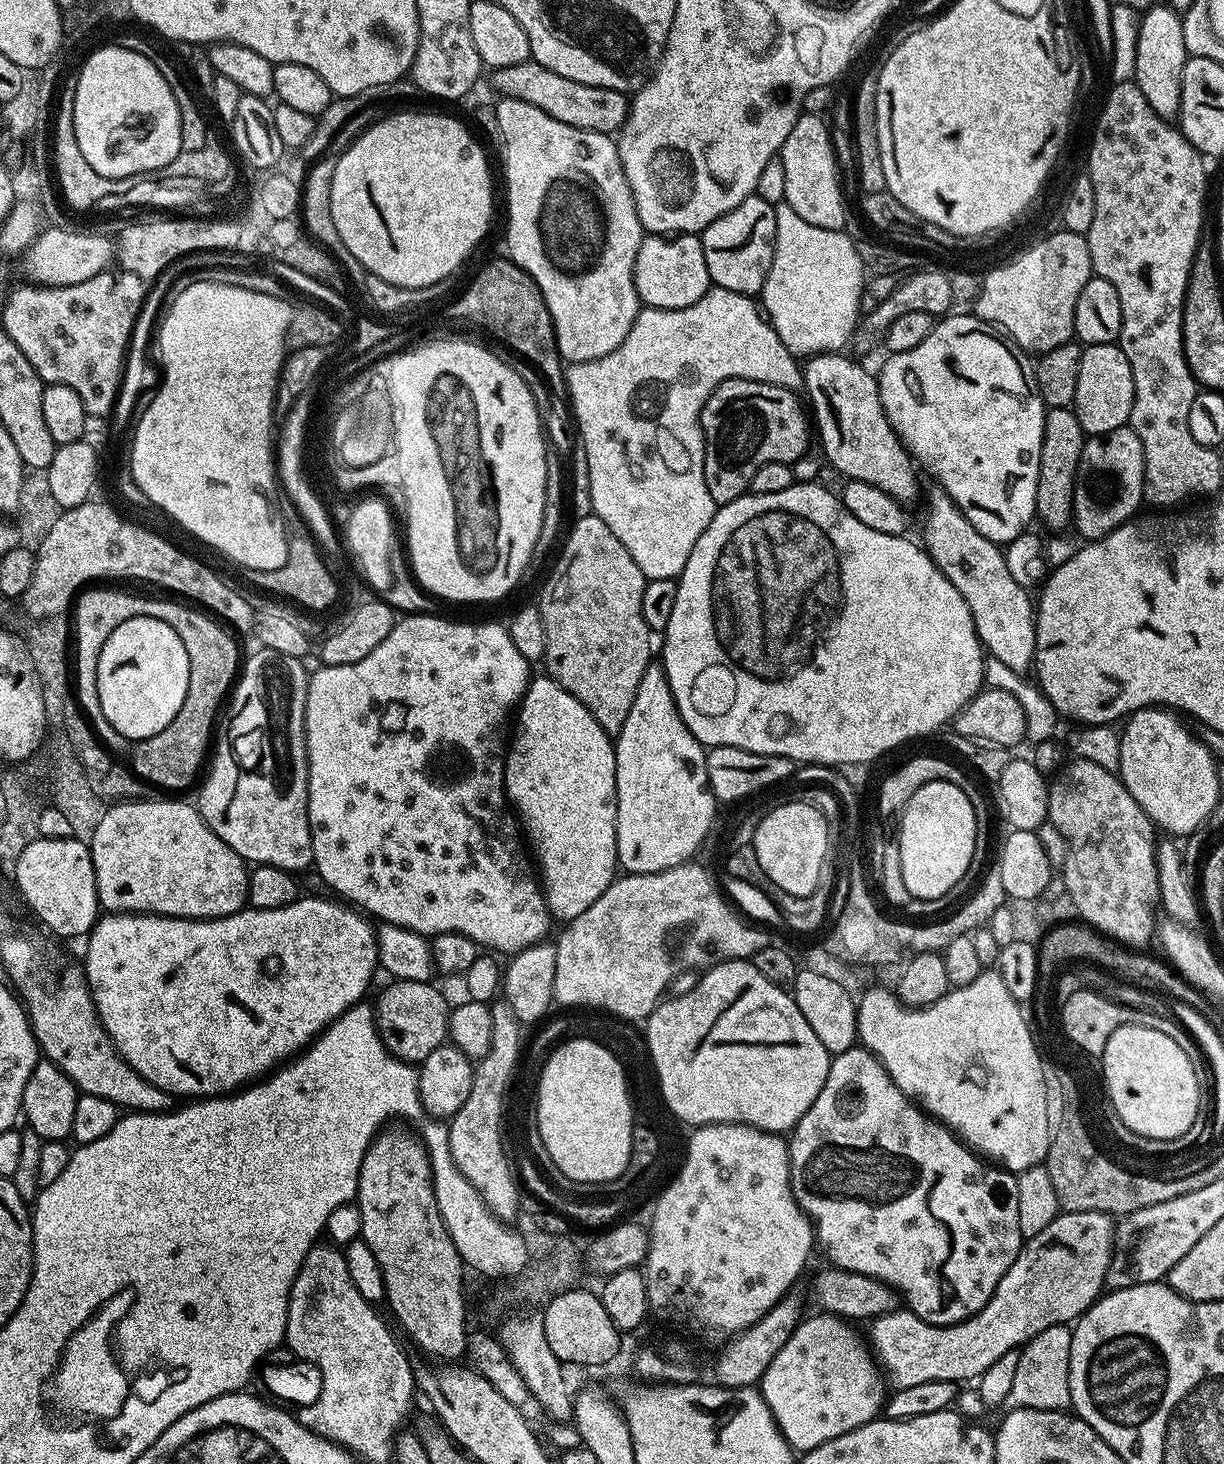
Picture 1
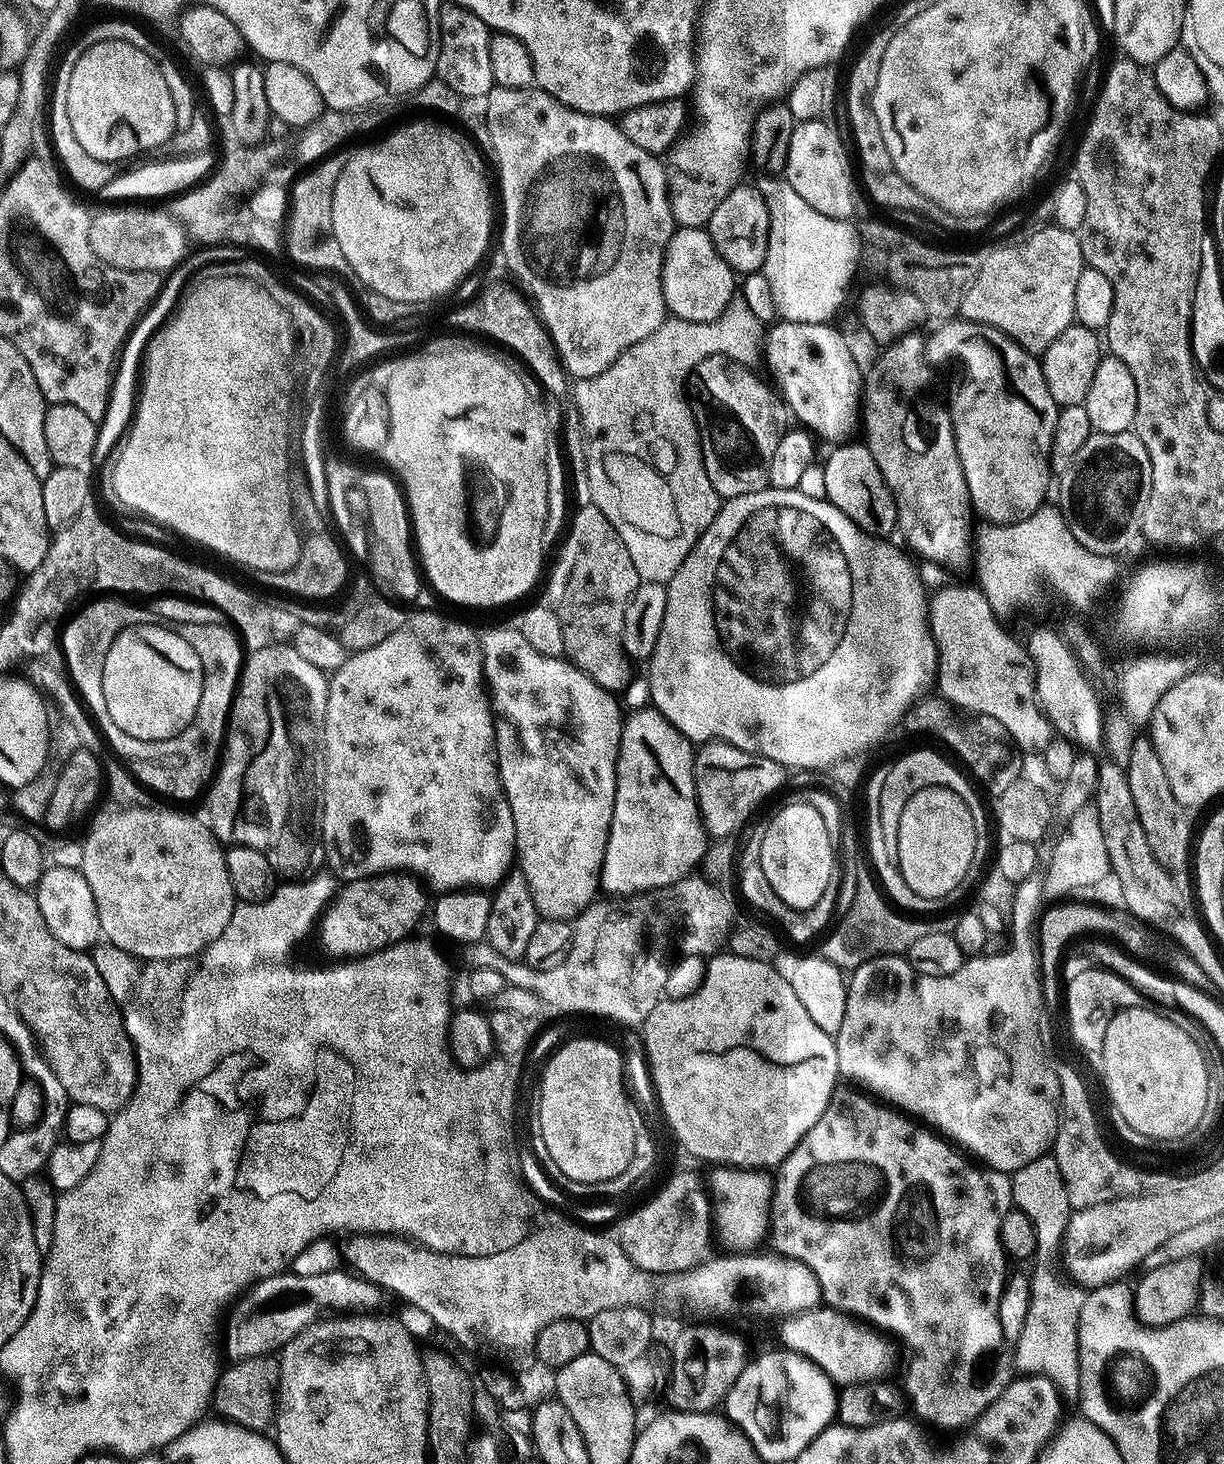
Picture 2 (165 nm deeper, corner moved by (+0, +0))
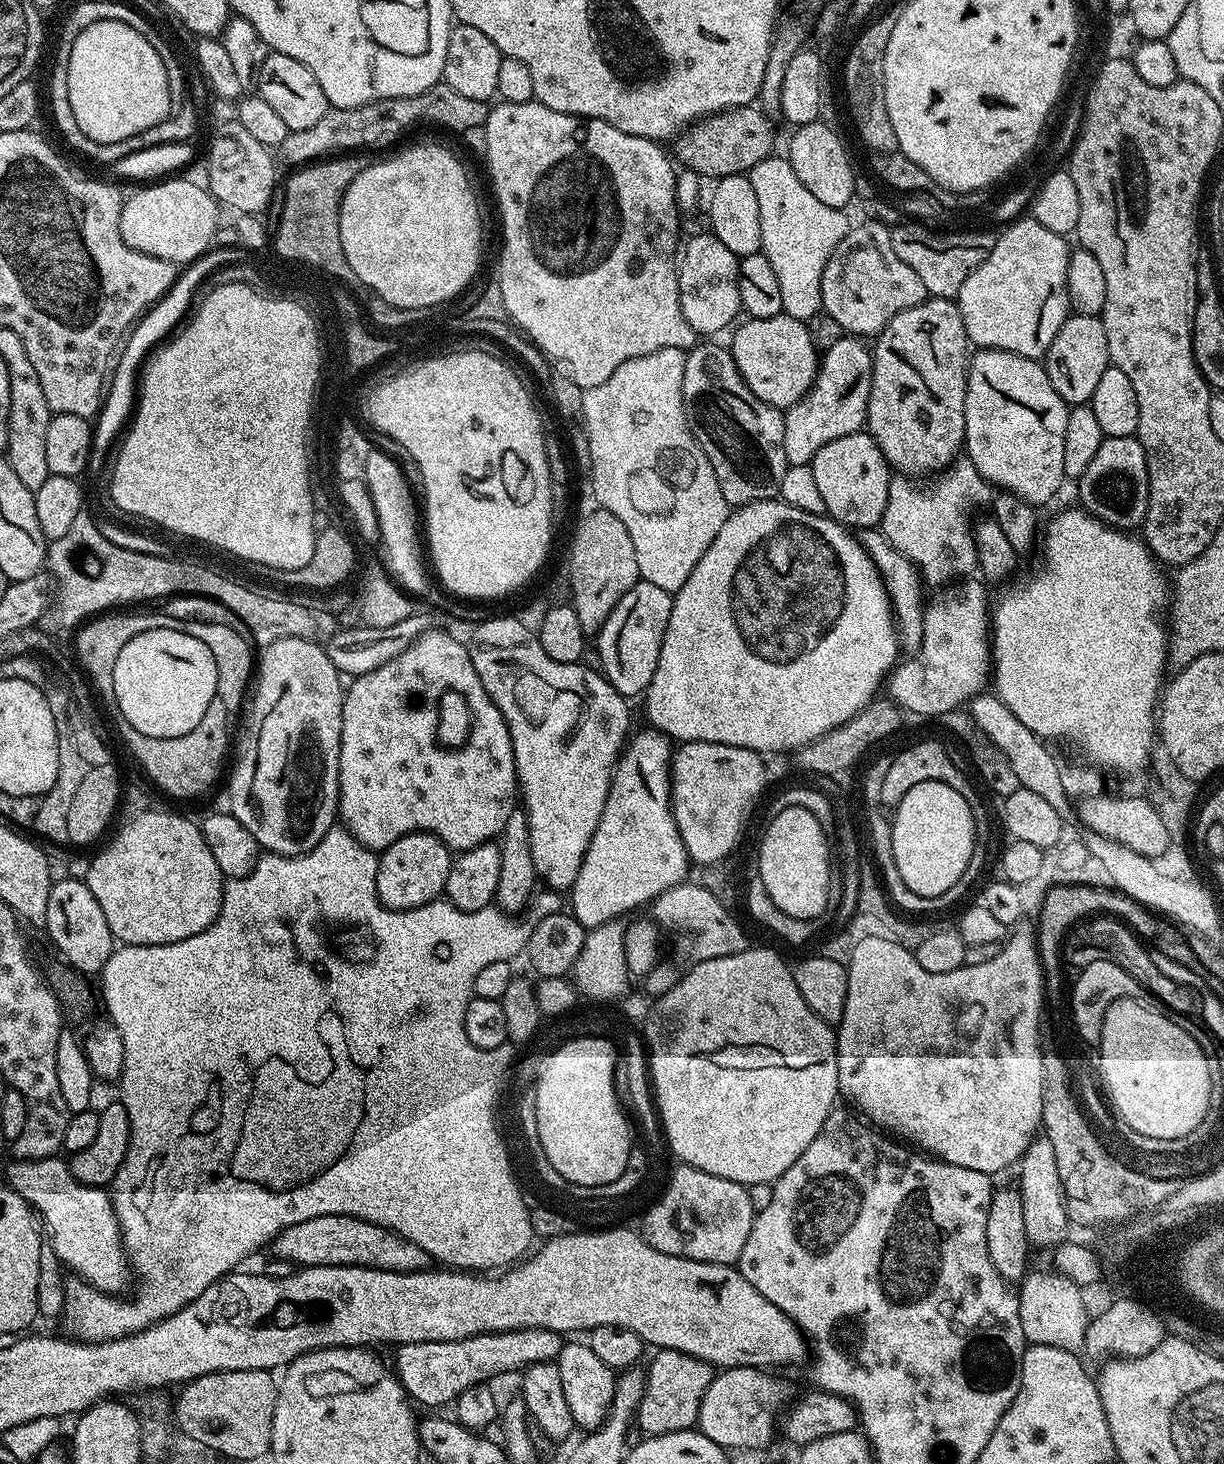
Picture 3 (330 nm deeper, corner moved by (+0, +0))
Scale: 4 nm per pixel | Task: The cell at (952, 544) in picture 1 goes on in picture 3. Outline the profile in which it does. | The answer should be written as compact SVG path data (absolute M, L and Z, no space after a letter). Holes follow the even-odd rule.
M929 298L914 306L910 310L902 310L875 337L872 353L872 381L870 382L870 398L868 399L868 418L866 431L874 438L876 445L882 450L882 454L888 460L889 469L903 474L909 478L928 478L933 474L939 474L961 455L964 448L964 431L966 430L966 386L968 385L968 361L970 359L970 345L966 326L962 322L962 314L952 300L937 300Z

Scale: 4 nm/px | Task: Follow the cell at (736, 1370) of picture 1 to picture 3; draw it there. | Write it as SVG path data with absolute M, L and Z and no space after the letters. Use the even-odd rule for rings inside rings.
M669 1348L659 1349L655 1355L646 1367L644 1393L635 1423L644 1431L645 1437L689 1431L696 1424L702 1398L712 1381L713 1365Z

